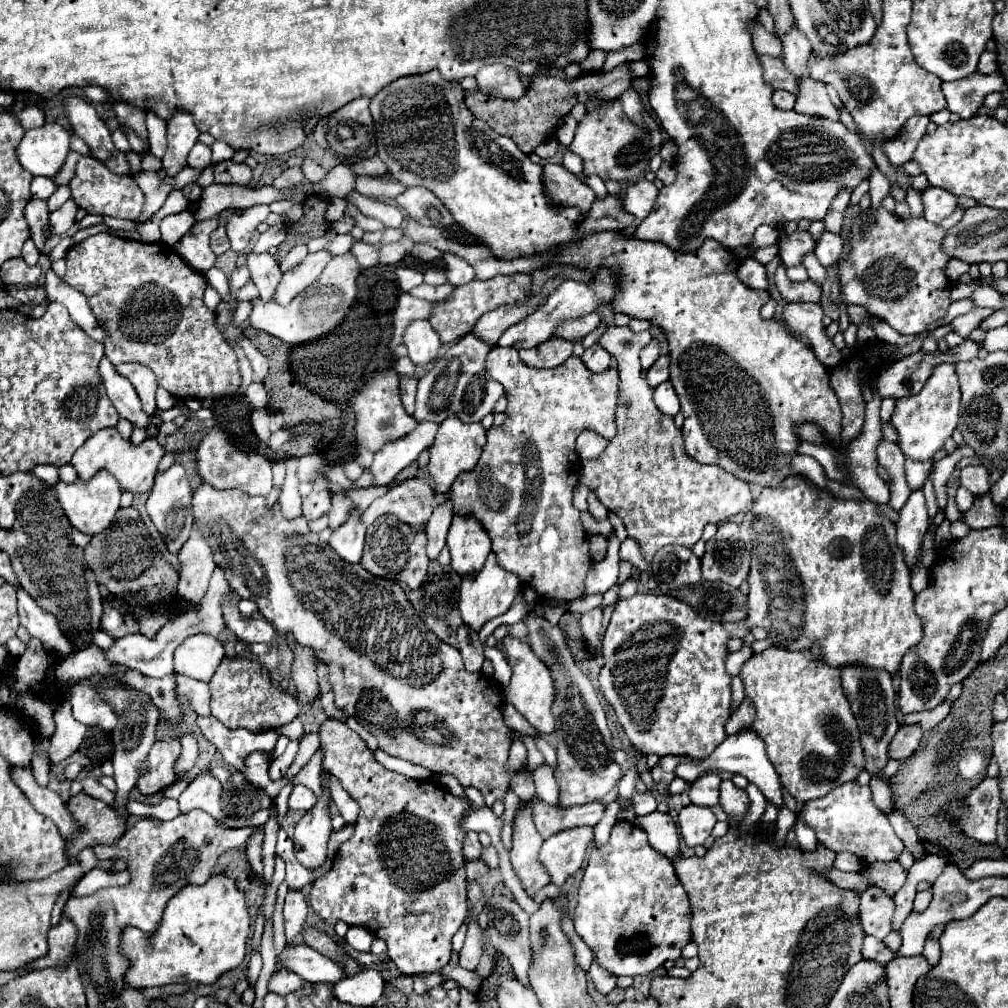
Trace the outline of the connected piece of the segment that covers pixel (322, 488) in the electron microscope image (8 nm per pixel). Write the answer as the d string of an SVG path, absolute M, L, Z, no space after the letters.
M317 481L313 485L313 491L303 501L303 517L313 521L321 515L327 515L331 509L331 491L325 481Z

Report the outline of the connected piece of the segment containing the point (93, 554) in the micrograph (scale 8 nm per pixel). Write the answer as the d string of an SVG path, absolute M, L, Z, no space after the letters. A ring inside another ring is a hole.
M135 507L119 509L113 525L91 539L91 543L85 547L85 561L95 573L99 585L105 585L111 595L127 599L129 611L137 619L141 627L139 631L147 639L153 639L163 629L163 625L167 625L169 603L177 593L179 573L157 549ZM139 593L147 593L147 597L137 597Z

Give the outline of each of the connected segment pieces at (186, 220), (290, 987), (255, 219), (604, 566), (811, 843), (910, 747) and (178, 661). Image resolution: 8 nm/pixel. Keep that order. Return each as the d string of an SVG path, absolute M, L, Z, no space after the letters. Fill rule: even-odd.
M181 211L181 213L175 213L175 215L167 215L163 221L161 221L161 241L167 243L169 247L175 247L181 237L195 225L195 217L191 211Z
M279 971L269 979L269 991L277 993L277 995L287 995L287 993L297 993L301 995L309 995L313 991L313 983L301 979L297 973L293 971ZM303 989L303 991L301 991Z
M257 205L247 209L243 215L233 215L231 209L221 211L221 221L227 219L227 235L231 241L231 247L235 251L245 251L245 247L249 245L257 225L261 221L265 221L269 215L269 207L267 205Z
M613 533L609 537L609 549L607 549L607 557L603 561L593 563L593 567L589 569L587 581L585 581L585 591L587 595L597 595L597 593L607 593L615 583L617 583L617 575L619 575L619 545L621 541L617 539L617 535Z
M798 819L795 823L795 833L798 844L802 850L815 851L818 843L816 833L811 828L806 827L808 826L806 826L801 819Z
M901 727L889 745L889 759L907 759L919 747L923 731L919 727Z
M193 635L185 639L175 651L175 673L209 683L221 659L225 657L223 643L213 635Z

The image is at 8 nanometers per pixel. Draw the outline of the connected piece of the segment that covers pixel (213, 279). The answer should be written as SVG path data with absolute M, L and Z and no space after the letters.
M213 267L213 269L209 269L209 271L205 273L205 279L207 279L207 283L209 283L209 285L213 285L213 287L219 291L221 299L223 299L225 303L229 303L229 305L231 305L231 311L235 311L235 307L237 307L237 301L233 301L233 299L231 299L229 281L227 281L225 273L223 273L223 271L219 271L217 267Z

